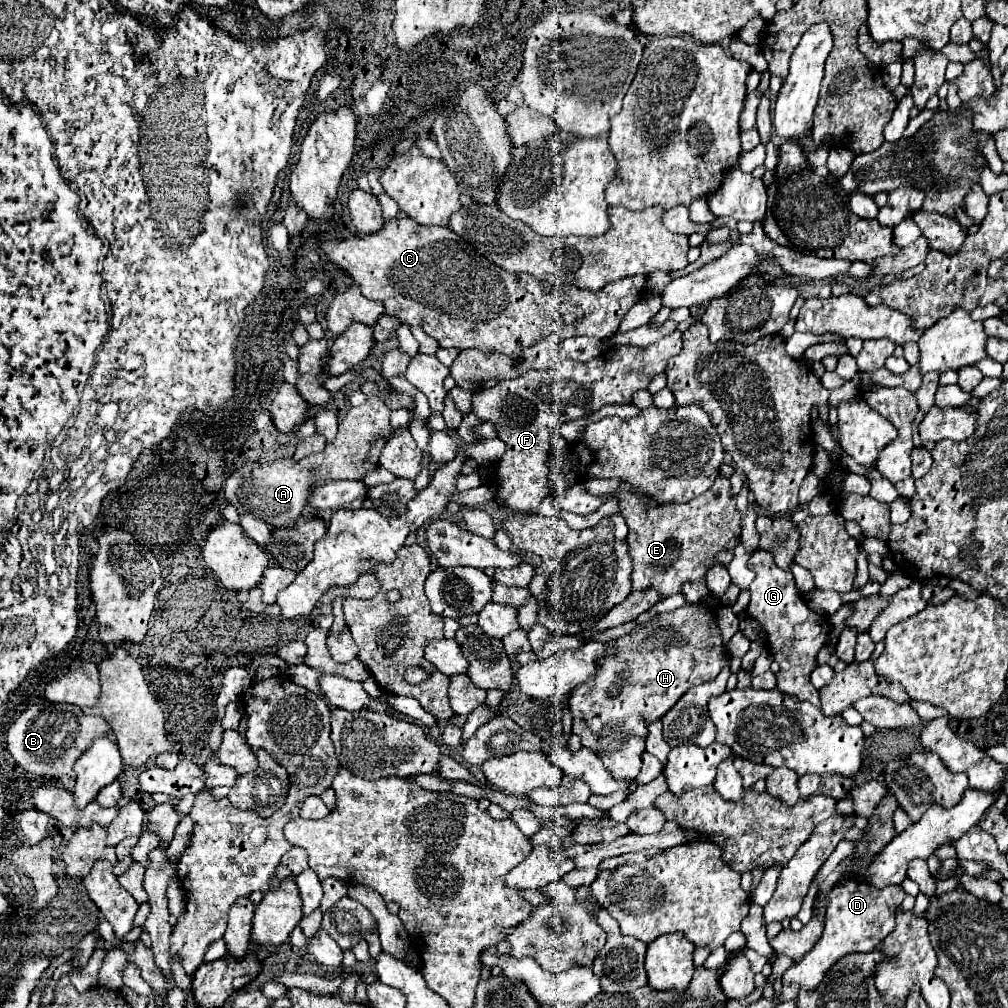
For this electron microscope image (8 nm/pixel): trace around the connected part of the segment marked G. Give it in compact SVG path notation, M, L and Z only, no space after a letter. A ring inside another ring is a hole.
M758 549L752 553L748 567L756 573L756 579L750 583L750 603L746 613L760 625L766 635L766 643L772 659L780 665L778 671L778 689L798 697L800 701L814 703L820 707L820 695L810 683L810 673L818 667L816 653L826 645L830 623L828 617L822 617L804 601L804 595L796 589L794 575L774 563L774 555L770 551Z

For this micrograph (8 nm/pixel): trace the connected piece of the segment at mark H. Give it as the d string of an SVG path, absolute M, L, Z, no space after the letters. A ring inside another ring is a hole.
M690 603L676 611L662 613L660 617L638 625L632 633L618 637L614 641L614 659L606 659L606 663L602 663L598 679L594 679L594 683L586 683L586 687L578 687L578 691L572 691L568 701L572 713L572 733L580 737L582 747L590 749L616 779L636 779L642 767L648 725L660 721L690 687L714 679L724 665L724 643L710 605Z

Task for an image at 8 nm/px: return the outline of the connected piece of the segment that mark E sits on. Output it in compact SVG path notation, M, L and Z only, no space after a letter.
M718 475L714 485L708 491L704 491L702 495L698 495L698 497L686 501L686 503L658 503L658 501L652 501L646 495L642 495L642 491L638 491L630 481L622 479L620 487L612 495L592 495L578 483L574 489L570 489L564 495L556 497L556 505L560 509L576 513L576 515L590 515L602 503L606 503L610 497L616 497L620 513L622 513L622 517L626 519L626 525L628 525L626 541L630 545L630 555L632 555L632 561L634 561L632 587L636 591L654 589L658 595L662 595L662 599L666 599L674 593L680 593L686 583L702 581L710 567L714 567L718 563L728 567L730 561L734 559L734 549L740 541L740 517L742 515L736 509L736 499L734 499L734 493L732 493L732 485L724 475Z

